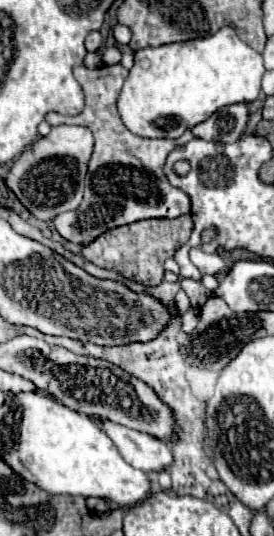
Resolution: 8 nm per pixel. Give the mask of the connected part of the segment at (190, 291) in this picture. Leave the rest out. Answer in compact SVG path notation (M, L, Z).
M180 279L180 285L182 289L186 291L186 295L190 297L192 301L192 309L200 309L204 305L204 301L210 297L210 291L200 283L200 281L194 281L194 279Z

